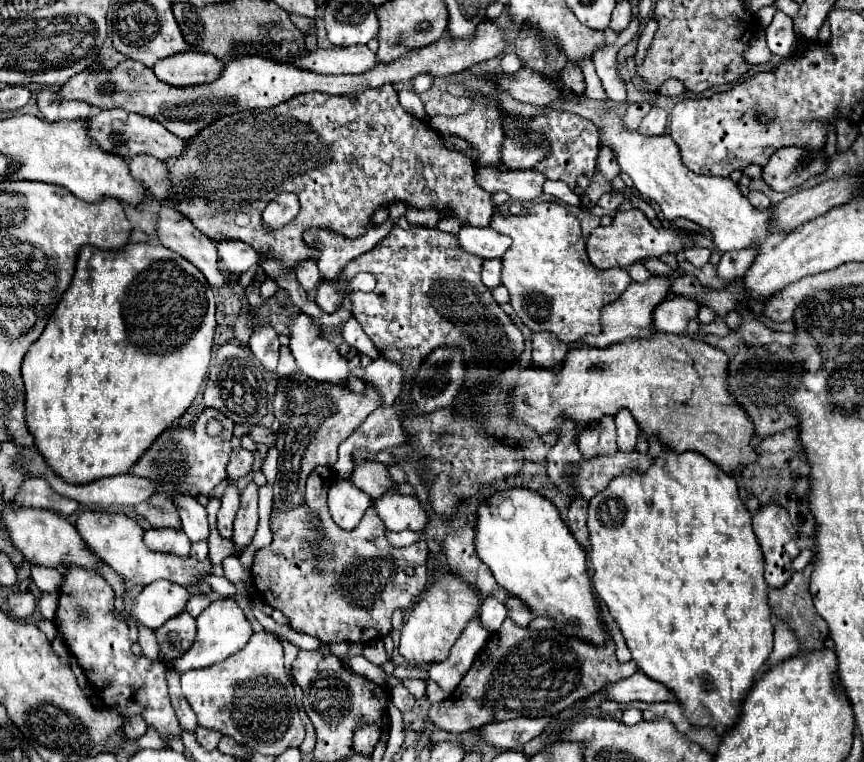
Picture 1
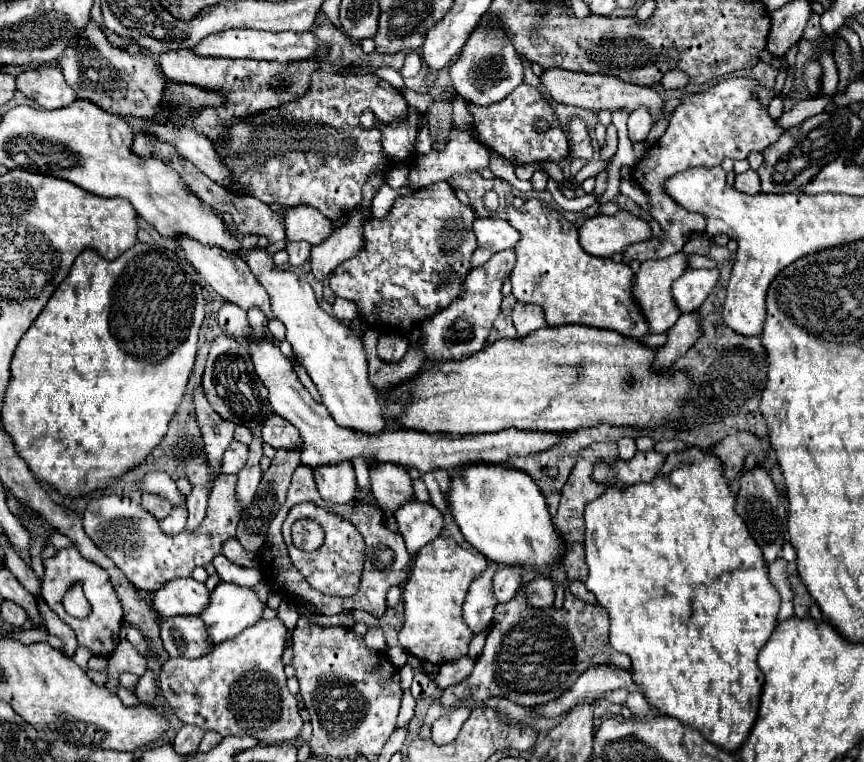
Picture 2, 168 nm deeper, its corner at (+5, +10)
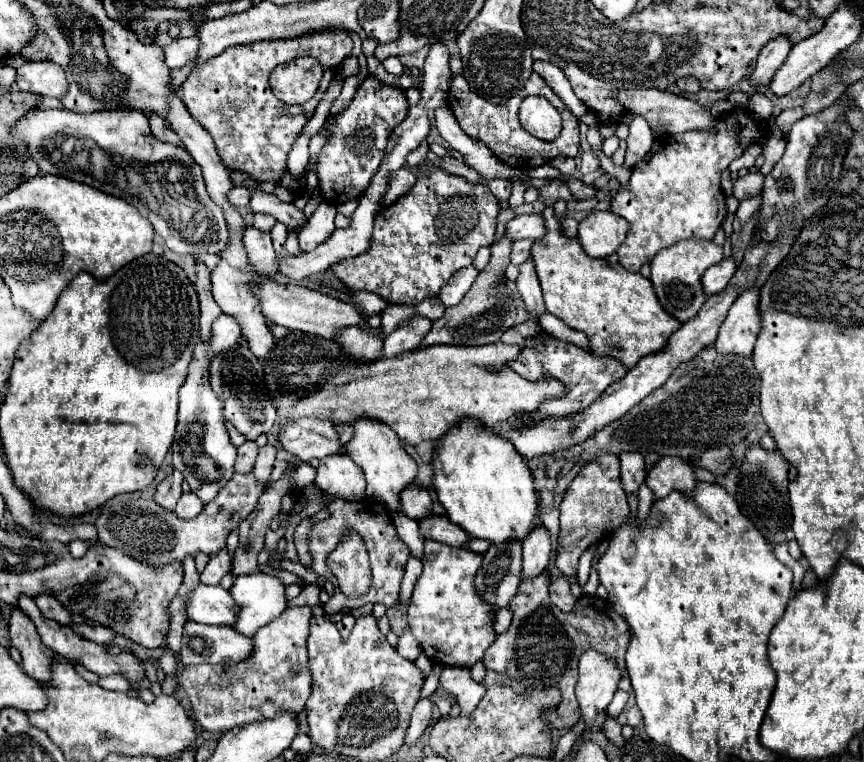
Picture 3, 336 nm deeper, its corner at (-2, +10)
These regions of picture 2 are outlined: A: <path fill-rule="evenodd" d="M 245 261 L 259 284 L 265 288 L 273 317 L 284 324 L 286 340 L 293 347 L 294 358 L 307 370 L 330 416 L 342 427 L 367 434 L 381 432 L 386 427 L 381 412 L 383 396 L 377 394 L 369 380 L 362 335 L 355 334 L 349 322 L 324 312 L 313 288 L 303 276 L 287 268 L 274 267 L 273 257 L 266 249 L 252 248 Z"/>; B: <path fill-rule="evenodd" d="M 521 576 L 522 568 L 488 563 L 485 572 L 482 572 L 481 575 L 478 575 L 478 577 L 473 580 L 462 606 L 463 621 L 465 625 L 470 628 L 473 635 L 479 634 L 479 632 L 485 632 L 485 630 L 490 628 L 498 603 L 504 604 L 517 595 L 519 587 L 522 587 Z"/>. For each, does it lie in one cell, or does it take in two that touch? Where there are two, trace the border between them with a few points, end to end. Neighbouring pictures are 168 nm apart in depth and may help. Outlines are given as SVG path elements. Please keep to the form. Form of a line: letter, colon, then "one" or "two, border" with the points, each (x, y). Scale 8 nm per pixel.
A: one
B: two, border (500, 565), (494, 572), (491, 580), (491, 593), (497, 603)

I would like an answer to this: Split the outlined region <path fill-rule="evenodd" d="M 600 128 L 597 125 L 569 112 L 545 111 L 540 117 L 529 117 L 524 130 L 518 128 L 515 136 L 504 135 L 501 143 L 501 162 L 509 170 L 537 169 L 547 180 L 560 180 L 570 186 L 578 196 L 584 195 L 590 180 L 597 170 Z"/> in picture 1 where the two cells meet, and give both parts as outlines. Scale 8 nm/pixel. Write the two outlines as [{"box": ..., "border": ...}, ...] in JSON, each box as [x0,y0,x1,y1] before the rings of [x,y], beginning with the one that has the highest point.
[{"box":[527,110,601,195],"border":[[[560,110],[545,111],[540,117],[529,117],[527,123],[531,129],[543,133],[551,146],[549,156],[539,162],[535,169],[544,174],[547,180],[560,180],[570,186],[574,194],[584,195],[597,170],[597,157],[601,148],[600,128],[586,118]]]},{"box":[501,123,550,170],"border":[[[524,123],[524,130],[518,128],[517,135],[504,135],[501,143],[501,162],[504,162],[509,170],[535,169],[539,162],[549,156],[550,151],[547,137]]]}]

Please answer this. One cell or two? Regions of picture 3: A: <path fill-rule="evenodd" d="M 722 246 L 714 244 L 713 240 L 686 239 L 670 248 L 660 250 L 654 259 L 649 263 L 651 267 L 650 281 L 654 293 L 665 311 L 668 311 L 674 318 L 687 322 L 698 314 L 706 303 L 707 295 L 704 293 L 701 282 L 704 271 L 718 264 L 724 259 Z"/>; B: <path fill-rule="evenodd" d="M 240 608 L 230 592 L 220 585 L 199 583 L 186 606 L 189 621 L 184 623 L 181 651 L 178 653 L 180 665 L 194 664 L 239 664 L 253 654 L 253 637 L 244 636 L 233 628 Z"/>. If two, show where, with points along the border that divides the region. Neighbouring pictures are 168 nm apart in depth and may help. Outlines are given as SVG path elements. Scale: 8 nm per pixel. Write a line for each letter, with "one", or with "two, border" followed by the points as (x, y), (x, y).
A: one
B: two, border (189, 621), (211, 624), (232, 626)

